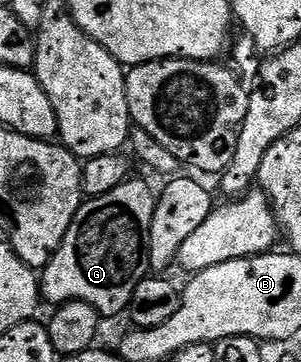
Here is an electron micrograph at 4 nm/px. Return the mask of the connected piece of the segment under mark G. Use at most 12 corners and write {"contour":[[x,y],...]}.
{"contour":[[130,179],[80,207],[39,273],[44,300],[130,308],[155,189]]}

